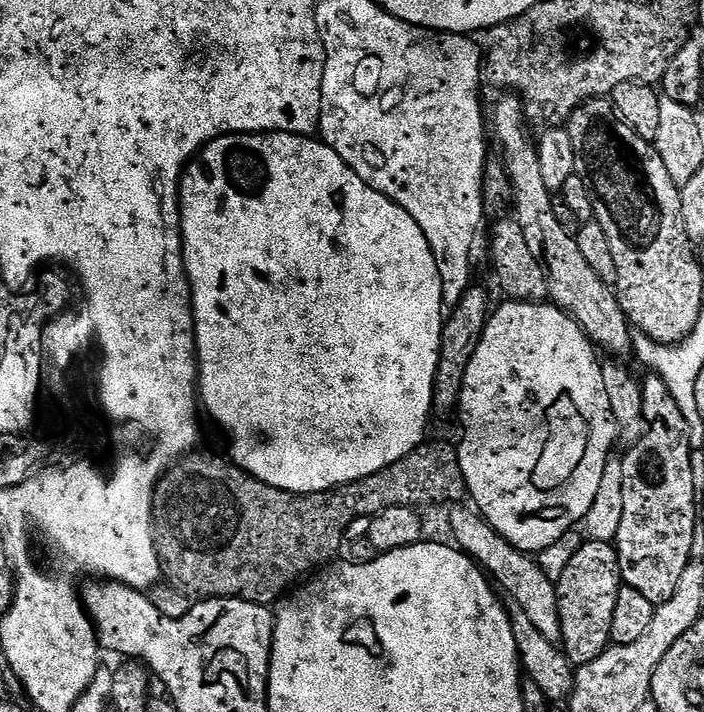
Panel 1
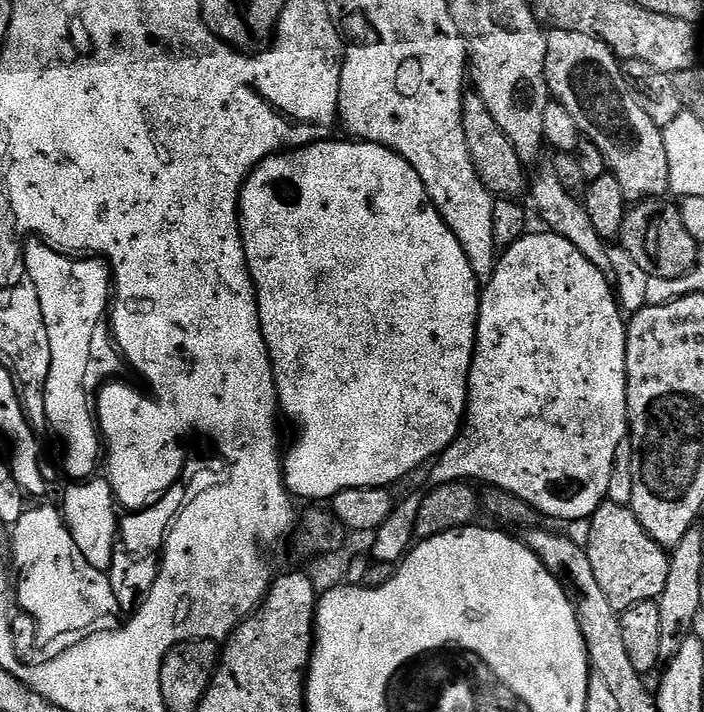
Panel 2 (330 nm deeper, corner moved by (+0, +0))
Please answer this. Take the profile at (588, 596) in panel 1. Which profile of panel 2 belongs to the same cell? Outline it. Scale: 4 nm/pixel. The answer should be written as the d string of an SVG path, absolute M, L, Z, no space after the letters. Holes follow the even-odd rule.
M605 502L590 517L588 526L586 547L590 558L590 567L594 569L594 578L598 578L598 586L602 586L602 591L606 594L610 606L614 606L617 612L621 613L638 602L659 601L662 590L666 590L666 578L670 575L670 556L666 549L646 531L642 522L638 522L631 507L627 504Z

